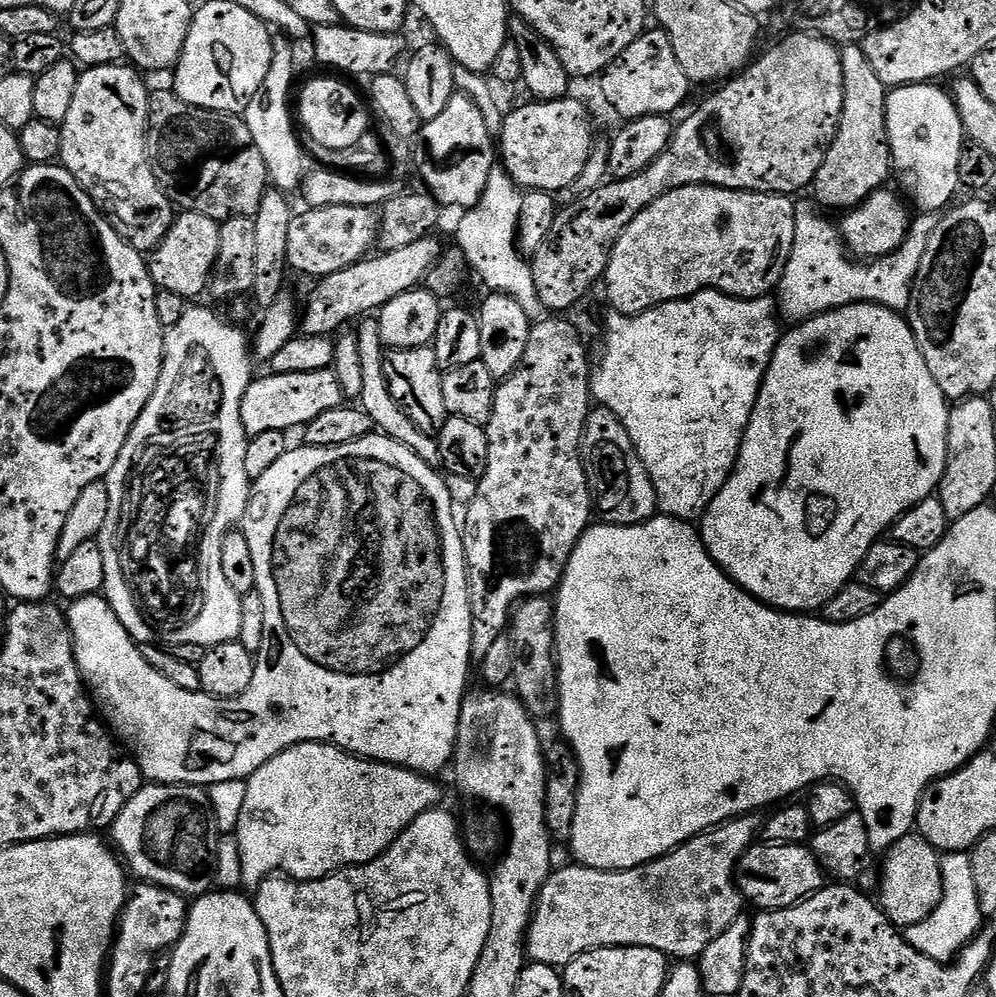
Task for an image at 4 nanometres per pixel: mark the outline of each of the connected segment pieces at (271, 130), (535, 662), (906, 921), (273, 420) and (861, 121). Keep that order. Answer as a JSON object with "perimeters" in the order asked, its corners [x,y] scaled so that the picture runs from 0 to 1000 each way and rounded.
{"perimeters":[[[[284,34],[274,39],[271,74],[267,74],[267,82],[263,82],[259,94],[251,98],[243,113],[246,122],[251,126],[251,134],[255,134],[255,146],[259,146],[263,153],[263,162],[267,162],[272,188],[286,195],[293,195],[296,189],[298,192],[304,186],[307,176],[307,153],[302,137],[297,137],[298,125],[295,123],[294,109],[293,112],[289,109],[289,95],[293,92],[293,48],[294,41]]],[[[531,598],[528,602],[523,602],[521,606],[517,607],[514,621],[512,623],[512,637],[514,640],[514,647],[516,648],[516,672],[514,673],[513,685],[518,686],[516,689],[517,697],[521,698],[522,703],[528,708],[530,715],[539,723],[545,724],[559,717],[560,714],[560,699],[558,697],[558,628],[556,625],[556,606],[550,598]]],[[[913,837],[893,851],[888,863],[888,876],[884,879],[882,906],[888,912],[895,927],[911,933],[921,927],[927,928],[930,921],[944,908],[946,901],[945,856],[934,844],[923,837]]],[[[333,369],[327,371],[311,371],[307,375],[279,375],[273,373],[269,377],[258,376],[252,387],[243,395],[243,427],[247,427],[250,439],[259,435],[268,435],[271,431],[289,433],[293,429],[300,430],[306,425],[315,423],[319,415],[327,415],[327,411],[335,411],[346,404],[347,398],[343,387]]],[[[863,44],[846,45],[843,48],[843,57],[847,87],[845,118],[837,142],[831,147],[829,158],[819,176],[817,201],[828,210],[854,211],[873,199],[873,195],[889,188],[893,184],[892,176],[895,178],[898,173],[890,118],[893,89],[886,78],[878,74],[878,66],[873,66],[873,58],[869,58]]]]}

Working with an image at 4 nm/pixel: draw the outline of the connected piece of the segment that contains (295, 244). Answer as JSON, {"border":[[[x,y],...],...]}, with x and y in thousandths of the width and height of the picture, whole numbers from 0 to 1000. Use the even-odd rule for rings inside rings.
{"border":[[[359,207],[309,209],[302,217],[301,214],[294,216],[291,223],[287,248],[288,268],[294,274],[302,273],[314,279],[330,277],[366,260],[374,252],[379,241],[380,217],[374,210]]]}

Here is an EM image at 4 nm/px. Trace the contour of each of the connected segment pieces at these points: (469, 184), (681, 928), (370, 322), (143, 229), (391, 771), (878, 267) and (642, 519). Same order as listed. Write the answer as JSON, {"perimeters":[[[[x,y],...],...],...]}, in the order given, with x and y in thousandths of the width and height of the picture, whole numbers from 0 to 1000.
{"perimeters":[[[[465,94],[454,96],[440,118],[423,123],[416,147],[425,188],[447,210],[475,209],[480,199],[484,199],[484,191],[488,191],[492,171],[500,164],[500,148],[492,130],[488,130],[488,118],[484,118],[480,106]]],[[[752,816],[720,826],[712,835],[706,835],[690,843],[684,851],[678,851],[670,859],[662,859],[652,867],[630,871],[623,875],[609,875],[599,871],[587,871],[585,867],[571,866],[571,871],[559,870],[546,886],[538,901],[538,913],[534,928],[530,931],[528,959],[539,967],[551,967],[565,972],[576,961],[594,955],[598,951],[636,951],[645,949],[666,955],[683,965],[695,965],[703,960],[745,918],[749,904],[739,888],[739,866],[748,853],[755,850],[765,830],[762,817]]],[[[362,320],[359,328],[361,330],[356,330],[355,336],[359,345],[360,358],[363,361],[364,380],[363,393],[359,400],[360,408],[364,409],[365,414],[372,419],[374,426],[385,436],[404,447],[408,447],[416,455],[420,455],[420,459],[424,459],[424,463],[428,463],[433,469],[441,470],[443,468],[442,448],[438,446],[438,438],[420,431],[420,427],[416,427],[416,423],[408,415],[408,411],[404,411],[404,407],[400,407],[400,403],[396,403],[396,399],[392,395],[392,387],[388,383],[388,375],[386,374],[388,350],[382,341],[380,320]]],[[[128,63],[84,68],[74,89],[74,99],[64,123],[60,125],[62,150],[59,163],[86,191],[105,217],[112,222],[116,234],[135,251],[152,255],[171,231],[175,206],[157,182],[149,161],[149,98],[151,88],[144,84],[142,73]]],[[[296,746],[283,756],[271,760],[258,774],[247,783],[247,802],[243,807],[243,814],[239,819],[239,826],[235,836],[239,845],[239,853],[243,857],[243,888],[246,892],[256,893],[264,883],[274,877],[284,877],[294,883],[324,883],[326,879],[341,874],[342,871],[352,871],[358,867],[369,867],[389,853],[399,841],[420,820],[420,816],[428,816],[433,810],[439,809],[442,803],[442,790],[437,786],[433,777],[424,774],[414,774],[411,770],[402,770],[398,766],[382,766],[378,762],[366,762],[363,758],[354,758],[336,746]]],[[[818,204],[799,205],[797,247],[781,286],[782,316],[792,326],[798,327],[824,317],[826,313],[854,305],[885,305],[896,313],[911,314],[916,284],[920,282],[926,255],[930,255],[930,243],[934,243],[934,235],[938,235],[940,230],[941,218],[936,215],[921,216],[912,231],[912,238],[902,251],[881,261],[860,263],[848,249],[842,228],[834,225],[826,215]]],[[[598,407],[590,414],[586,428],[586,438],[582,444],[582,458],[586,464],[586,474],[590,489],[594,492],[594,505],[601,521],[608,526],[648,526],[660,517],[659,492],[629,435],[629,427],[620,423],[611,409]]]]}

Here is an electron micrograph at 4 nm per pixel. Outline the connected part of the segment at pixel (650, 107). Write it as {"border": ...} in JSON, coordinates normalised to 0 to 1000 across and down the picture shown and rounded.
{"border":[[[662,26],[652,27],[644,36],[637,38],[627,53],[602,73],[600,83],[607,102],[627,122],[650,116],[674,117],[675,112],[681,111],[690,102],[691,91],[697,88],[677,55],[673,38]]]}

